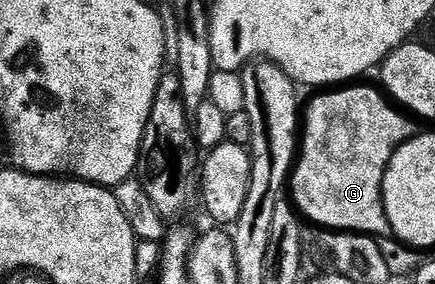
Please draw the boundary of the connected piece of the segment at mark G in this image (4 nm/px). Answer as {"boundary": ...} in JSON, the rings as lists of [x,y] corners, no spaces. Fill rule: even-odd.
{"boundary":[[[363,84],[320,93],[320,98],[308,106],[306,103],[301,149],[289,178],[289,194],[306,221],[308,218],[319,226],[327,226],[323,228],[328,231],[387,236],[391,225],[383,203],[383,177],[392,156],[415,137],[417,127],[382,93],[359,85]]]}

